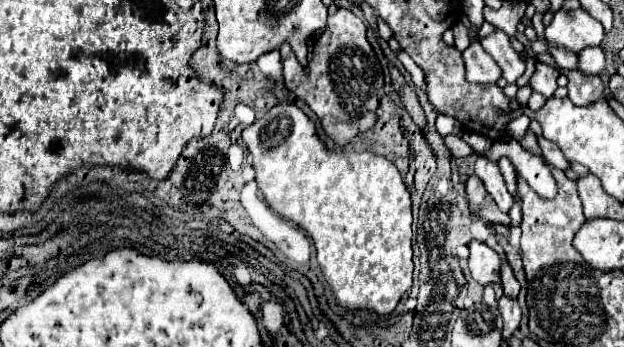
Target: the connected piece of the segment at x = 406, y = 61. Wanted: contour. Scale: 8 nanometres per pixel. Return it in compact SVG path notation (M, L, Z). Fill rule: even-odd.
M399 50L397 52L397 58L401 60L401 64L403 64L403 68L411 74L411 80L413 80L413 84L415 86L419 86L421 90L425 90L425 80L423 80L423 70L411 60L411 56L407 54L407 52L403 52L403 50Z

